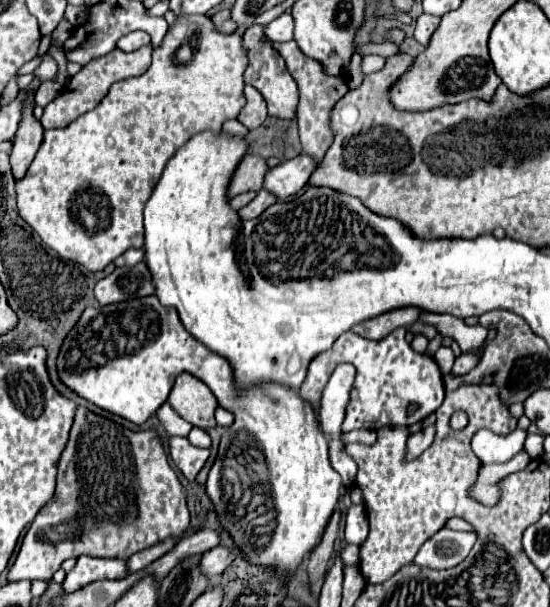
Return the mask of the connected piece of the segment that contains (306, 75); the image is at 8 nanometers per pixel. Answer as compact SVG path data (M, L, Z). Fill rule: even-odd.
M295 41L289 43L277 43L275 49L281 53L281 57L287 63L289 73L293 75L293 79L299 85L299 105L297 105L297 125L299 125L299 137L301 137L301 145L303 145L303 153L313 157L313 159L321 159L327 151L327 147L333 141L331 129L329 129L329 107L333 107L333 101L337 101L339 97L343 97L343 93L349 91L345 77L333 77L333 75L325 75L323 65L319 61L313 61L309 57L305 57L301 53L301 49L297 49Z

